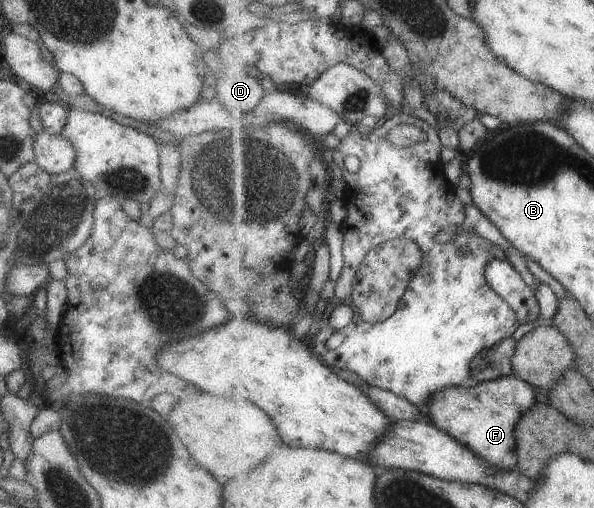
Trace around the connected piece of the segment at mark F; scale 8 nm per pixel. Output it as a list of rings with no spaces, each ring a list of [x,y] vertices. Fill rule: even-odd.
[[[515,374],[485,382],[471,380],[460,387],[445,388],[420,407],[441,430],[472,448],[490,465],[515,471],[520,463],[516,430],[522,416],[537,403],[534,386]]]

